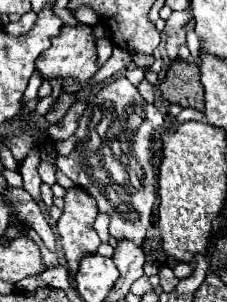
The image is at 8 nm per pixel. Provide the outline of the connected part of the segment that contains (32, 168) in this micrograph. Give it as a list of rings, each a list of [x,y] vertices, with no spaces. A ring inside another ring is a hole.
[[[33,149],[27,156],[20,169],[20,174],[23,179],[23,188],[36,202],[39,202],[42,200],[40,191],[42,180],[38,173],[38,165],[41,162],[40,151],[39,149]]]

